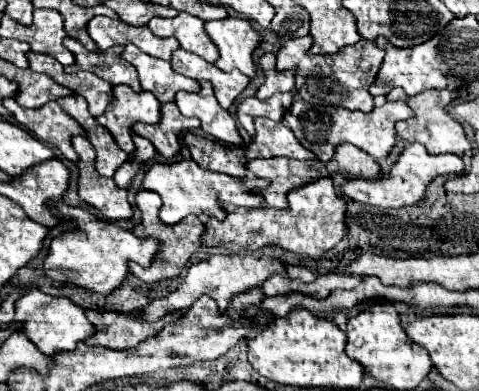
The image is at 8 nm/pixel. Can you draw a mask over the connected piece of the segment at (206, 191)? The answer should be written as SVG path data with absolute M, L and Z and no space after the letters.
M183 160L183 162L175 162L175 164L153 164L145 174L143 186L145 186L145 190L153 190L161 196L163 206L161 206L159 218L165 224L177 224L189 214L195 214L201 218L215 216L215 218L223 220L225 210L221 208L221 202L227 202L233 206L243 206L243 208L263 208L263 204L261 204L263 196L259 194L259 190L265 188L267 182L257 178L255 174L251 174L249 180L233 178L227 174L205 170L193 160Z

